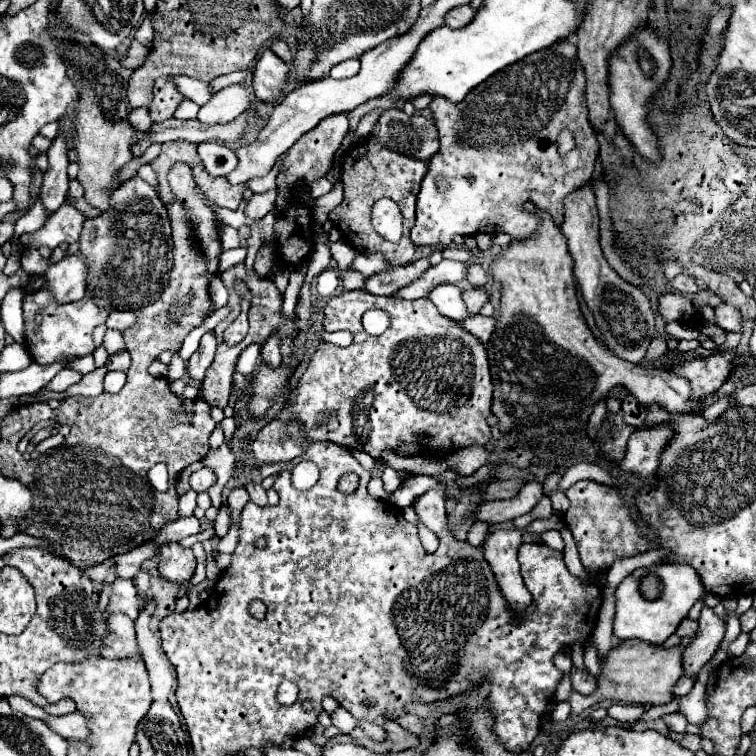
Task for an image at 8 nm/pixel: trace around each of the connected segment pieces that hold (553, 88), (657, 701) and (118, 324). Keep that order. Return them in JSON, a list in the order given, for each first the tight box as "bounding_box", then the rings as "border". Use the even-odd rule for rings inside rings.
[{"bounding_box":[410,41,598,247],"border":[[[564,41],[558,43],[556,51],[544,49],[504,67],[474,87],[460,103],[434,97],[430,107],[440,135],[440,151],[430,159],[428,173],[422,179],[416,203],[416,225],[410,229],[412,243],[448,247],[454,235],[476,233],[508,233],[514,239],[524,241],[532,237],[540,225],[540,219],[536,219],[538,215],[524,209],[526,201],[532,201],[538,211],[550,213],[554,223],[560,227],[564,223],[564,199],[592,181],[598,157],[598,141],[588,123],[584,85],[586,79],[576,57],[576,47]],[[562,129],[572,131],[576,137],[576,147],[566,157],[560,157],[556,151],[556,137]]]},{"bounding_box":[570,641,684,715],"border":[[[624,641],[622,645],[614,647],[602,661],[602,675],[598,679],[598,689],[594,695],[584,697],[576,691],[570,693],[570,707],[572,715],[580,715],[584,709],[596,705],[602,699],[624,701],[630,705],[664,705],[674,699],[672,687],[684,675],[682,669],[682,655],[684,645],[676,645],[672,649],[664,649],[662,645],[652,645],[646,641]]]},{"bounding_box":[106,311,138,331],"border":[[[112,311],[106,319],[106,327],[108,329],[118,329],[118,331],[124,331],[132,325],[138,323],[138,315],[136,313],[124,313],[124,311]]]}]

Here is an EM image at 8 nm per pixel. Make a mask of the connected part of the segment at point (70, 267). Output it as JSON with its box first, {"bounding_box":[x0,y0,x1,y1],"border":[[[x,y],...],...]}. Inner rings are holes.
{"bounding_box":[44,253,88,303],"border":[[[82,253],[66,255],[60,263],[48,267],[48,271],[44,273],[44,279],[58,303],[78,301],[86,295],[88,261]]]}

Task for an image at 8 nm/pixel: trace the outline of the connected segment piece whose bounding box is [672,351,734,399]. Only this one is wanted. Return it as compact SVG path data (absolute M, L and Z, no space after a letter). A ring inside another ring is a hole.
M720 351L706 359L694 359L686 361L684 365L676 365L672 371L680 377L690 379L694 397L704 399L708 393L714 393L722 387L722 383L730 377L732 367L734 359L730 351Z

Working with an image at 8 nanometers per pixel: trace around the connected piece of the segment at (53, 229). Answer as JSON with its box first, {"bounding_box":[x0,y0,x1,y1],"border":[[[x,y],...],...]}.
{"bounding_box":[20,203,84,249],"border":[[[64,203],[58,211],[54,211],[48,221],[36,233],[20,235],[20,245],[24,247],[48,247],[54,249],[62,243],[74,243],[80,237],[84,223],[84,215],[76,211],[72,205]]]}

